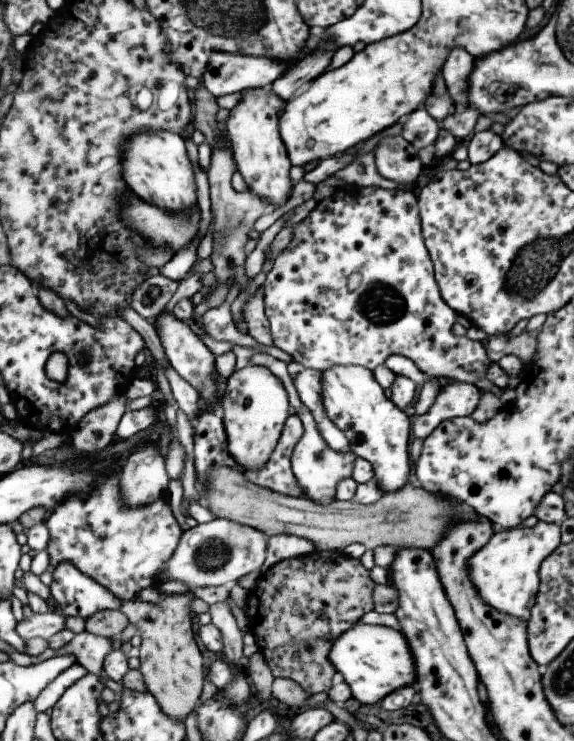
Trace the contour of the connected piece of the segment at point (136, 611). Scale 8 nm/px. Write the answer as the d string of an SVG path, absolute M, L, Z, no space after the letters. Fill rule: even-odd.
M190 591L184 594L166 594L160 592L158 602L132 600L123 601L121 607L126 618L137 628L141 636L139 671L142 673L146 688L158 701L163 713L175 721L184 721L186 716L196 710L200 703L200 694L206 677L206 660L194 639L190 604L195 598Z

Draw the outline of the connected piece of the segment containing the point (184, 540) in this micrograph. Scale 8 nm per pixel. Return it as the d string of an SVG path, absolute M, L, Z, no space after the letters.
M220 517L207 523L198 523L182 533L175 553L172 553L163 566L164 570L156 572L153 577L157 585L178 581L192 589L217 587L229 580L238 582L250 572L261 571L265 561L267 538L268 536L259 530Z

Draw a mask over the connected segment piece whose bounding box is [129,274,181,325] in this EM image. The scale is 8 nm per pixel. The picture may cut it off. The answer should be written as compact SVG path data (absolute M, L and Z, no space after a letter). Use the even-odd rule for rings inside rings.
M160 274L148 277L134 287L129 305L142 318L149 320L150 324L154 325L154 320L164 312L166 304L174 296L180 282L164 278Z

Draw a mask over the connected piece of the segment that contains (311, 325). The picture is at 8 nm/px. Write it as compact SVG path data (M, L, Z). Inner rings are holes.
M342 186L337 188L330 197L318 201L308 216L296 223L292 239L287 248L276 258L273 268L266 275L263 285L265 315L267 316L274 346L290 354L293 360L305 366L322 372L336 365L360 365L373 371L378 365L383 365L390 355L402 355L409 358L428 378L450 378L454 381L475 385L486 376L490 360L485 346L481 341L473 341L466 336L459 337L453 333L455 312L441 297L428 249L421 231L421 220L417 196L409 188L383 189L382 187ZM358 272L362 281L355 290L348 289L348 276Z

